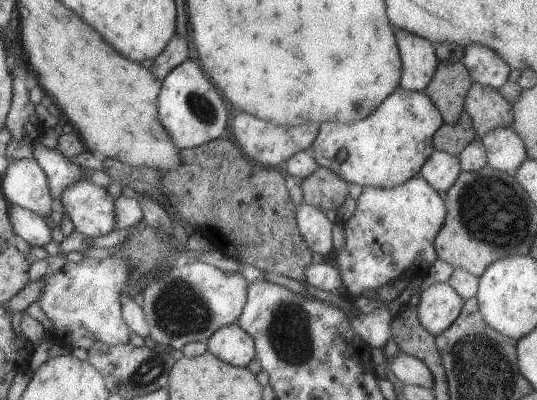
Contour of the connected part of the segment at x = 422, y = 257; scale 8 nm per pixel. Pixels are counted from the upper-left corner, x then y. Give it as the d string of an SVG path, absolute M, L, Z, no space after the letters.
M421 175L394 188L365 186L356 199L356 211L344 224L346 246L337 252L337 265L345 287L356 297L366 289L409 277L426 278L438 259L435 237L447 213L446 201Z

